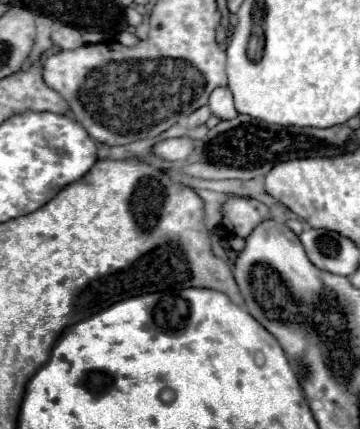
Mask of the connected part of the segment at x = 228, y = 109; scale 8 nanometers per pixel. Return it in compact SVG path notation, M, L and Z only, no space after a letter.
M216 88L210 94L208 108L210 108L212 116L218 116L220 120L232 120L232 118L238 116L238 112L234 108L234 100L232 100L230 88Z

